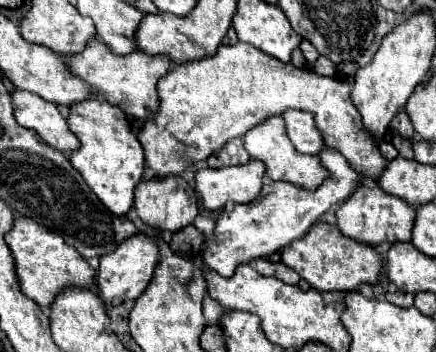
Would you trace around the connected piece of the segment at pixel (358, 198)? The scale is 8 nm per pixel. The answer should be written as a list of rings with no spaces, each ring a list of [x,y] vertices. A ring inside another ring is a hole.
[[[357,187],[355,193],[341,205],[337,211],[337,227],[343,235],[363,241],[369,245],[379,245],[383,241],[389,243],[405,243],[411,241],[411,231],[415,223],[415,207],[403,203],[399,197],[385,193],[381,187]]]

